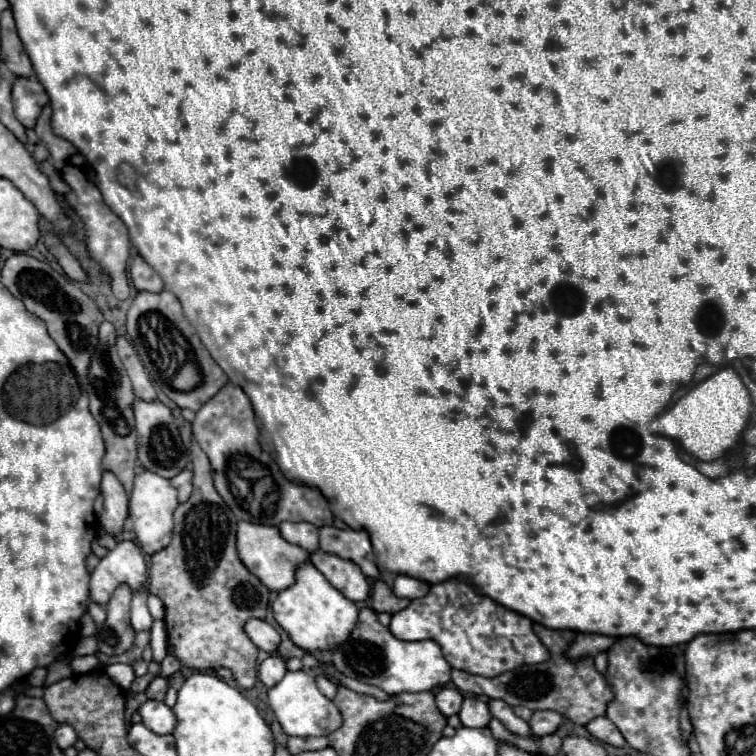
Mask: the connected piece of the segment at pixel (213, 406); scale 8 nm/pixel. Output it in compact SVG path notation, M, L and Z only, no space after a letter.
M225 384L207 404L203 404L203 408L197 412L197 418L193 420L193 436L197 438L201 450L209 456L211 468L213 468L213 482L215 482L215 490L221 494L221 498L227 502L233 502L233 496L229 492L229 482L225 478L225 464L227 464L227 456L229 450L243 450L241 454L247 454L247 450L259 450L259 428L255 424L255 414L251 408L249 398L245 396L245 392L235 386L235 384Z

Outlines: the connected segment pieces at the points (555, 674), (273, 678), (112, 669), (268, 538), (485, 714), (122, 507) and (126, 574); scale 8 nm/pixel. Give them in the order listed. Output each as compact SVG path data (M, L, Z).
M533 624L535 634L543 640L545 648L551 652L551 660L535 666L521 666L519 670L505 672L495 678L483 678L475 674L467 674L463 670L451 672L451 682L459 692L469 692L475 696L499 698L509 706L527 706L529 710L555 710L567 716L571 722L587 726L595 716L605 716L607 704L613 700L613 692L603 674L599 674L593 666L593 658L587 656L583 660L571 662L563 656L569 642L575 638L571 630L551 630L541 624Z
M269 656L259 664L259 680L265 684L265 688L273 688L285 676L285 672L285 662L279 656Z
M117 662L117 664L109 664L109 666L105 666L105 672L107 672L107 676L111 676L111 680L113 680L115 684L119 684L125 692L129 690L131 682L135 680L133 668L131 668L131 666L121 666L119 662Z
M251 522L237 524L237 552L245 568L251 574L259 576L259 580L263 580L263 584L275 592L289 588L295 582L295 568L301 562L309 560L309 554L303 548L283 540L277 526L263 526L263 524L251 524Z
M467 696L463 700L459 718L461 718L461 724L467 728L485 728L491 720L491 714L489 714L485 700L475 698L475 696Z
M107 470L103 472L101 494L103 494L103 512L99 516L99 522L109 534L117 536L123 530L123 524L129 516L129 496L125 494L115 474Z
M121 540L99 560L99 566L93 570L89 582L91 600L97 604L107 604L119 584L129 584L137 590L145 580L147 574L141 550L133 542Z

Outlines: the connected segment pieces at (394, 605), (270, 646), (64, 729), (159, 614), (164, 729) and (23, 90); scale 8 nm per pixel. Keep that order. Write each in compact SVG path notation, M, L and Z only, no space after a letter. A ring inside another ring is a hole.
M377 580L377 582L373 584L373 590L371 590L371 608L373 608L375 612L395 614L395 612L399 612L399 610L403 610L403 608L407 608L407 606L409 606L409 600L397 598L385 582Z
M257 618L249 620L249 622L245 624L245 632L247 632L247 636L251 638L251 642L253 642L259 650L265 650L265 652L269 652L269 654L275 652L277 646L279 646L279 642L281 642L279 632L277 632L273 626L269 626L265 620L257 620Z
M59 724L55 730L55 742L59 744L61 750L65 750L77 742L77 734L69 724Z
M149 596L149 610L151 610L151 616L155 618L155 620L163 620L163 616L165 616L165 608L163 608L163 602L157 598L157 596Z
M147 700L141 704L139 714L143 718L143 724L155 734L171 734L177 724L173 710L157 700Z
M37 76L31 78L17 78L13 82L13 106L15 116L25 128L33 128L37 122L37 116L41 114L41 108L49 102L45 98L45 88L37 80Z

